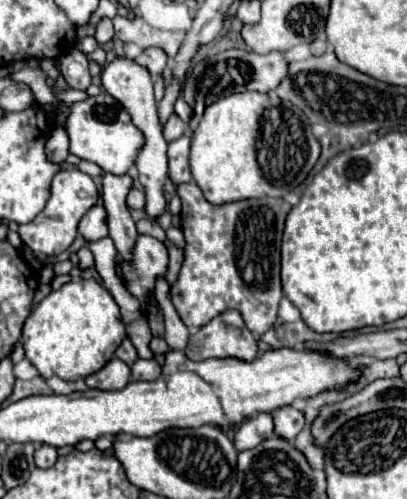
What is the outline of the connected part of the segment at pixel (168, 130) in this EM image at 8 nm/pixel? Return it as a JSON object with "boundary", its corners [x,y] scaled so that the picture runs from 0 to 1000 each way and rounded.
{"boundary":[[[418,230],[413,242],[408,242],[408,251],[398,255],[403,279],[408,283],[428,283],[428,279],[437,279],[452,267],[452,259],[457,259],[457,251],[442,242],[442,234],[437,230]]]}

